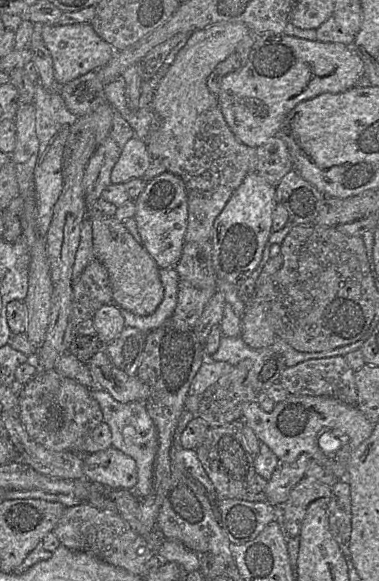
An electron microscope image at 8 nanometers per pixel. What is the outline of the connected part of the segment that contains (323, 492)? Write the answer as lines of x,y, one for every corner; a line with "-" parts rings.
304,477
290,492
288,499
278,508
279,519
288,538
298,537
310,503
330,498
332,487
315,478

